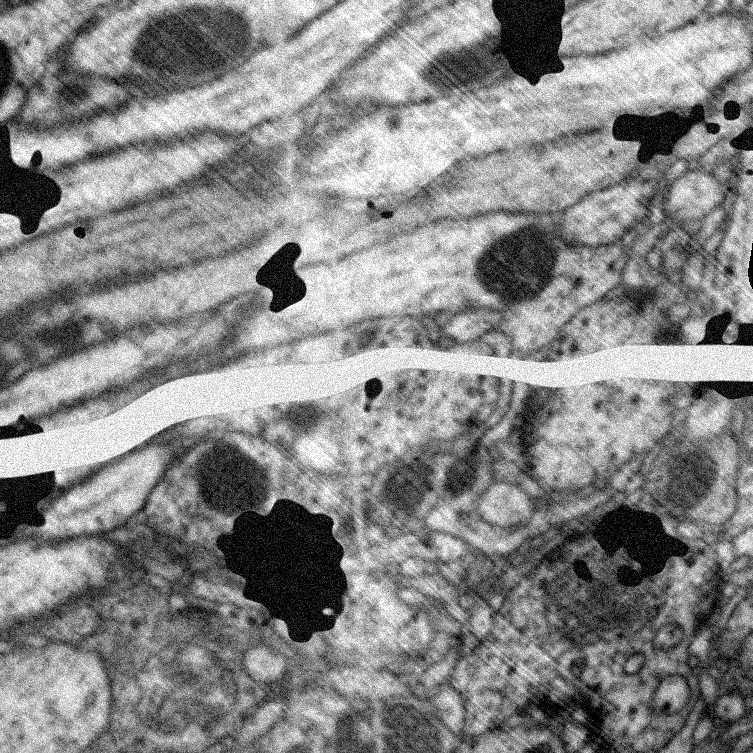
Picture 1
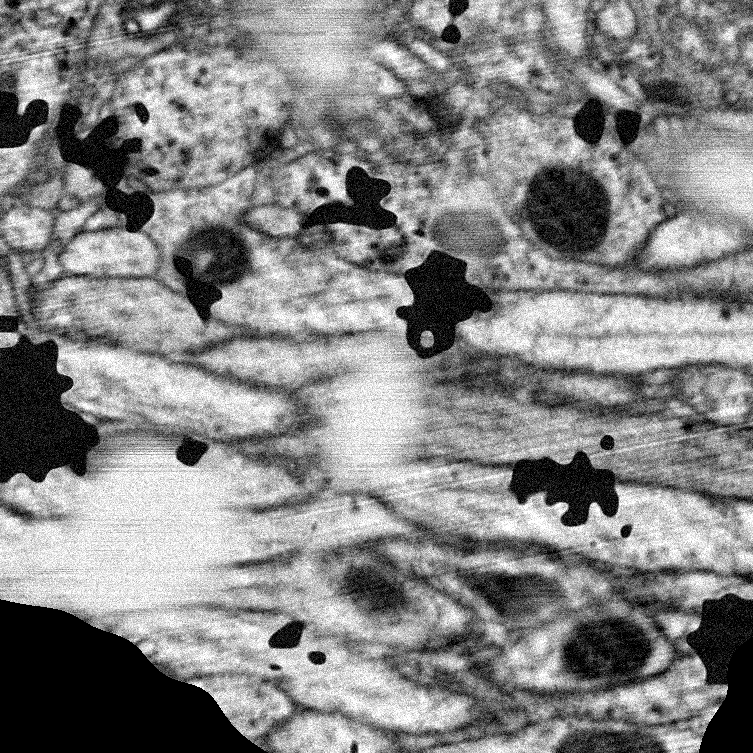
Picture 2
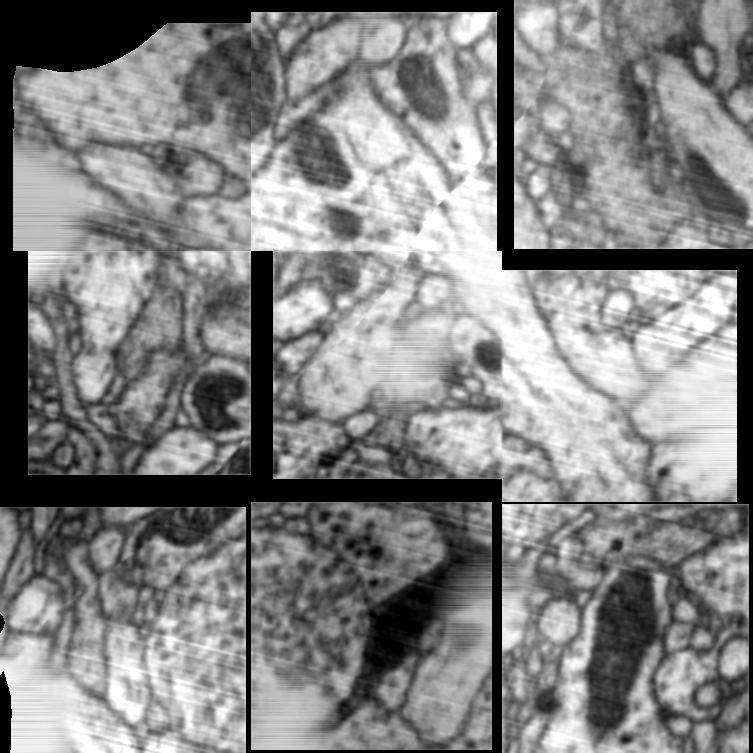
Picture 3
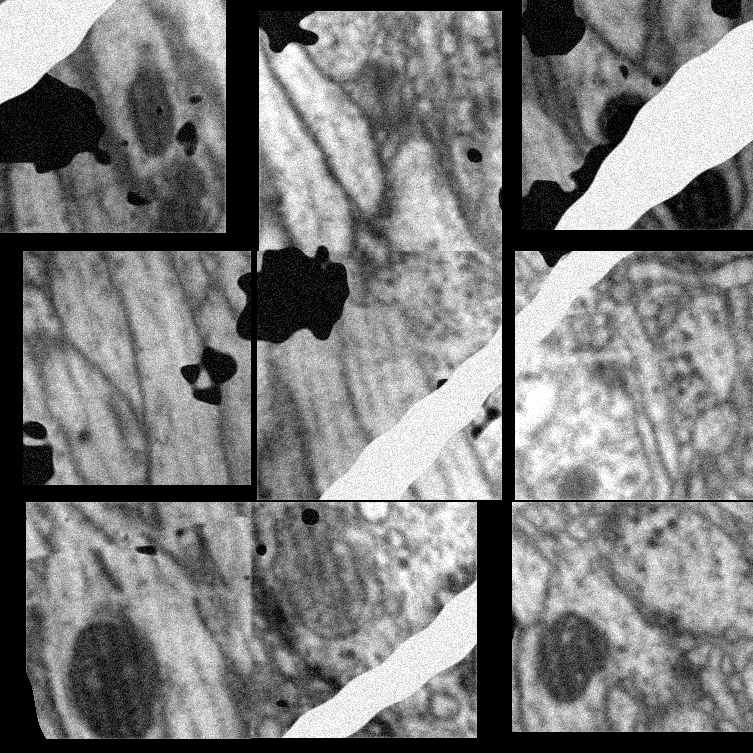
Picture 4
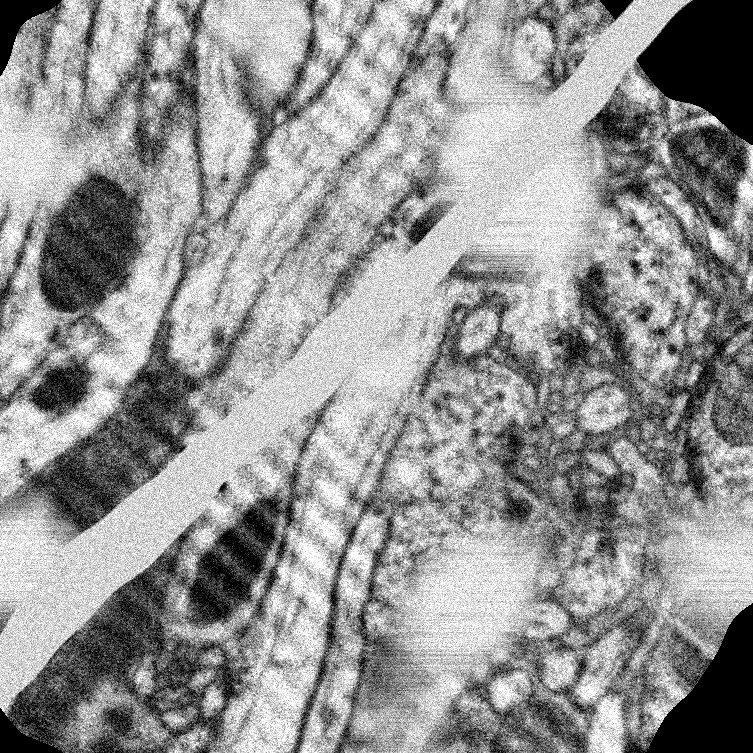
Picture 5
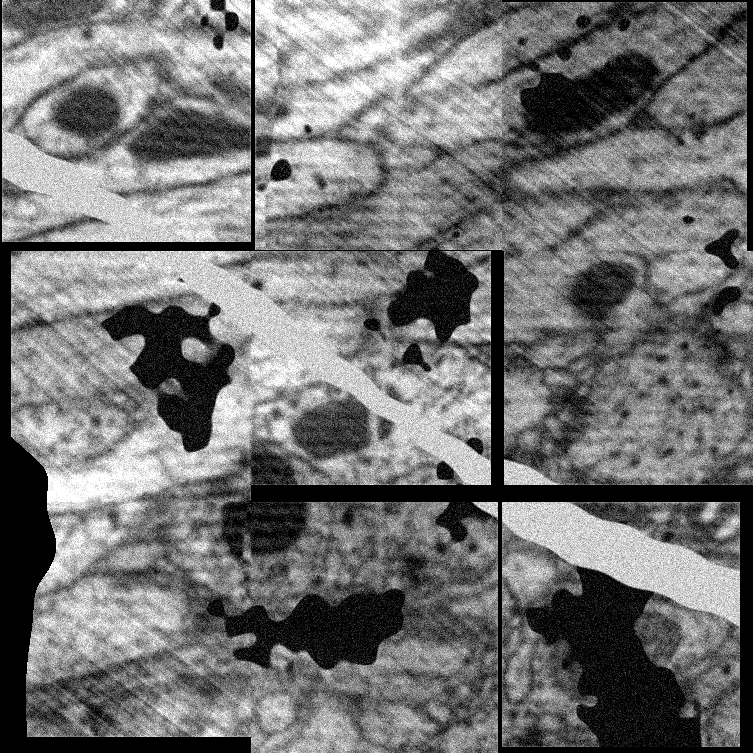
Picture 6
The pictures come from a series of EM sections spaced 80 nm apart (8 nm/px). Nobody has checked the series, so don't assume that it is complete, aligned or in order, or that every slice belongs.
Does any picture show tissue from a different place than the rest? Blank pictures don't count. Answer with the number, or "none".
3

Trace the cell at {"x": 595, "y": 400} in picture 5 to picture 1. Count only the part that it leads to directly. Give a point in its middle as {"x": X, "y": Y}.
{"x": 504, "y": 504}

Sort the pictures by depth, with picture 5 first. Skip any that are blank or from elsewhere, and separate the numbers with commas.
5, 4, 1, 2, 6

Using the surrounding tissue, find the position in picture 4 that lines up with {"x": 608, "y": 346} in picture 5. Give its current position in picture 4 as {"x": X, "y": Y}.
{"x": 719, "y": 645}

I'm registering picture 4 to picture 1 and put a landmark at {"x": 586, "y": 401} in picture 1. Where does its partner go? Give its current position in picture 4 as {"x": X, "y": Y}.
{"x": 674, "y": 580}

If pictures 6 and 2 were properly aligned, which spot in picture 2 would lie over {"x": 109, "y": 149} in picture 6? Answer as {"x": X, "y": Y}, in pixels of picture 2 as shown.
{"x": 599, "y": 602}

